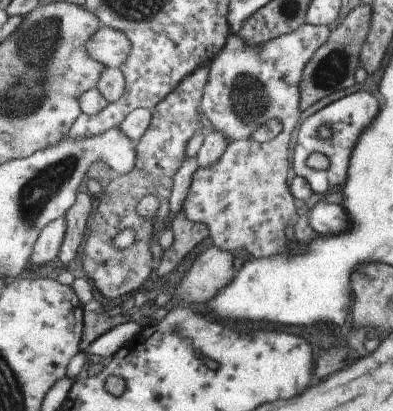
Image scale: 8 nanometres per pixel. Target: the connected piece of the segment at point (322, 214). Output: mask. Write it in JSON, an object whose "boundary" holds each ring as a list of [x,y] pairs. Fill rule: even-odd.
{"boundary":[[[318,202],[309,212],[309,226],[323,236],[335,236],[349,230],[349,214],[341,204]]]}

